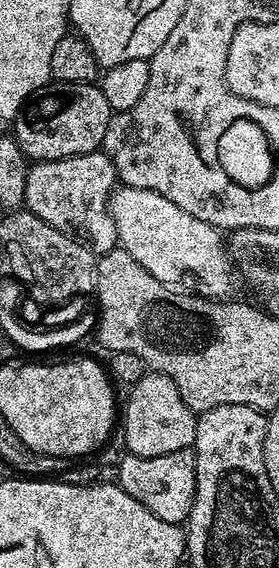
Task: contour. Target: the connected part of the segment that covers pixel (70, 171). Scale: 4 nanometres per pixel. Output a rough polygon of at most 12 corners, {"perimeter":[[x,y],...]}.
{"perimeter":[[104,150],[30,166],[24,206],[94,252],[118,246]]}

